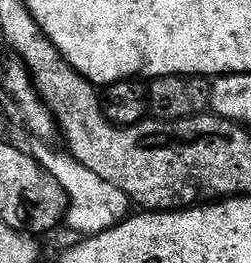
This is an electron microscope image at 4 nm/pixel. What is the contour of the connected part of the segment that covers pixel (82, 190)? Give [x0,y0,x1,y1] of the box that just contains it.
[31,138,130,237]

